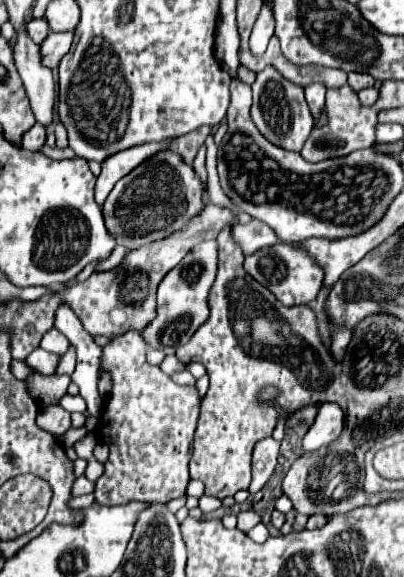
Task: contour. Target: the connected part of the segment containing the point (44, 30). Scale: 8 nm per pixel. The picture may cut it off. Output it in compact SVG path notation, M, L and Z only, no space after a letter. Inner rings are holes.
M35 18L35 20L27 22L27 34L31 36L31 40L33 40L35 44L41 44L41 42L47 38L47 34L49 34L49 24L47 24L47 20L45 20L45 18Z

